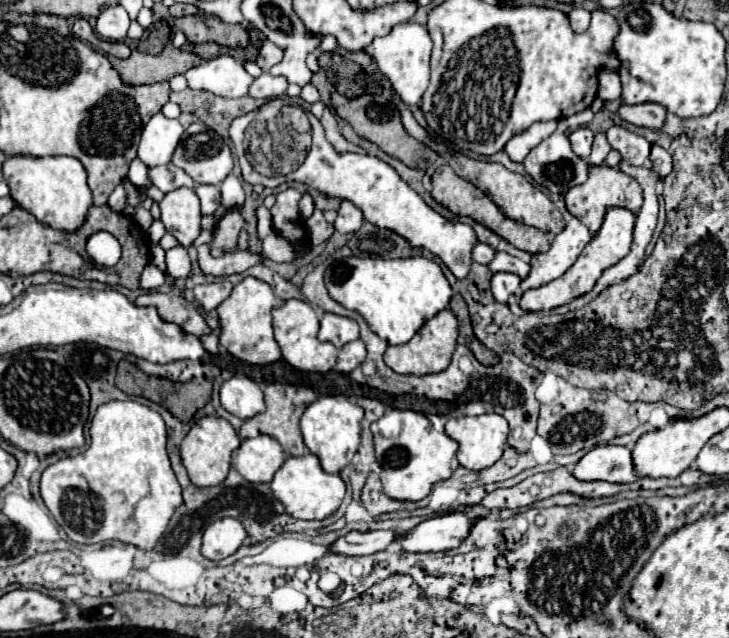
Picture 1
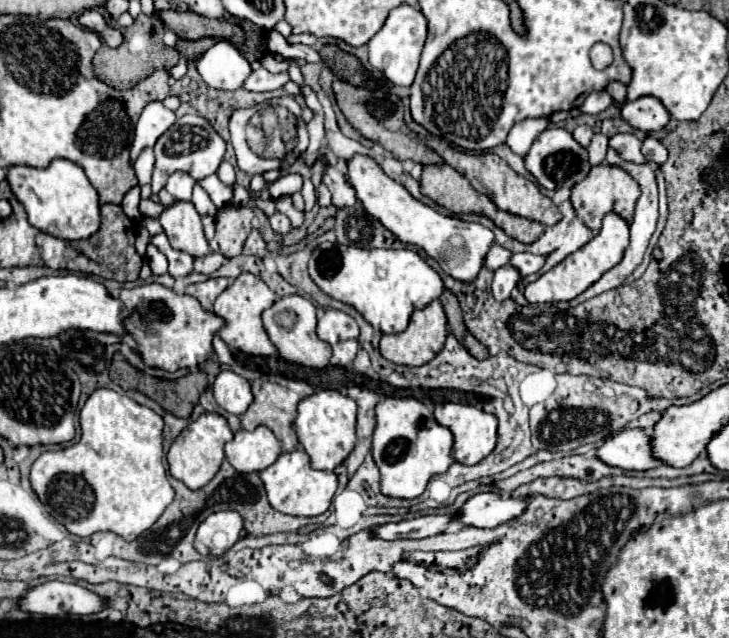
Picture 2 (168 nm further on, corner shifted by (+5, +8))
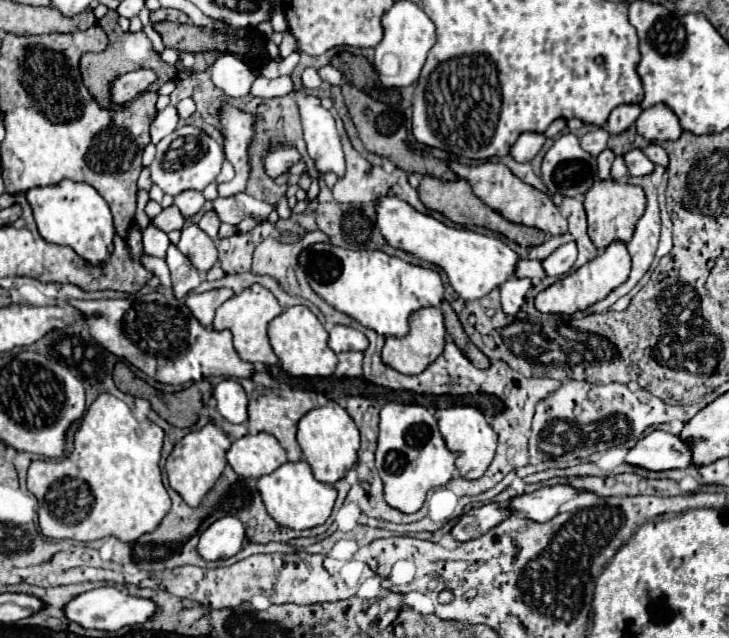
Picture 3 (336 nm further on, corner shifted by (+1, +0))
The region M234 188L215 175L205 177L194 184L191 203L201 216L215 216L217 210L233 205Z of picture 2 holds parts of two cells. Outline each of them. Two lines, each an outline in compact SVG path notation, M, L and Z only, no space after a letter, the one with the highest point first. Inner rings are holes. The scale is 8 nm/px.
M215 175L205 177L205 179L201 179L198 183L206 190L214 206L217 207L217 210L233 205L232 199L234 197L235 186L226 185L226 183L223 183L223 181Z
M198 182L194 184L191 203L194 204L196 211L198 211L198 214L200 214L201 216L215 216L215 213L217 212L217 207L214 206L214 203L211 201L210 196L208 195L206 190L204 190L203 187L199 185Z

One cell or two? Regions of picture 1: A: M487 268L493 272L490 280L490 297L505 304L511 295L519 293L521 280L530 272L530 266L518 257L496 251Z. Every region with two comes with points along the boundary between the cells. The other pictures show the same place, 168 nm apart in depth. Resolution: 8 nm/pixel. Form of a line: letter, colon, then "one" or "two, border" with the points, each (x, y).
A: two, border (493, 273), (500, 271), (514, 272), (521, 279)

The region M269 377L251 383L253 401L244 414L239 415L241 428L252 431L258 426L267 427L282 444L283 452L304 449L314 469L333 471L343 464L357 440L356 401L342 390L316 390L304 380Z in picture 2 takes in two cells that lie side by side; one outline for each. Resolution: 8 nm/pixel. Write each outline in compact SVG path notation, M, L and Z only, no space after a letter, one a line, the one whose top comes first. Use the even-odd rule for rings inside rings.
M284 376L269 377L270 379L259 378L251 383L253 401L244 414L239 415L241 428L252 431L258 426L265 426L278 438L278 441L282 444L283 452L295 451L295 449L300 448L294 428L294 420L297 417L297 405L302 399L315 393L316 389L312 389L312 386L304 380L284 379Z
M322 388L298 403L294 428L299 446L308 453L312 468L333 471L345 462L356 444L356 422L356 401L342 390Z

